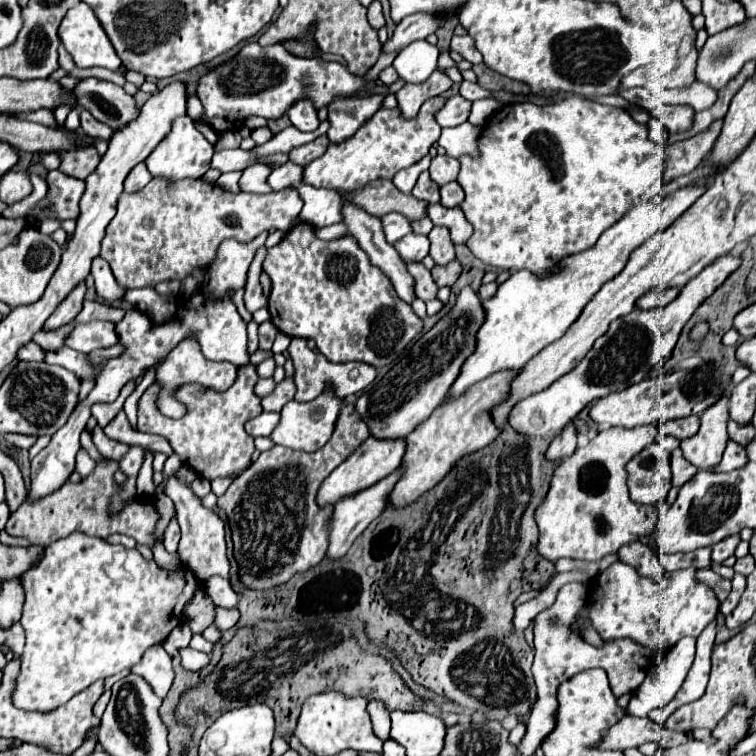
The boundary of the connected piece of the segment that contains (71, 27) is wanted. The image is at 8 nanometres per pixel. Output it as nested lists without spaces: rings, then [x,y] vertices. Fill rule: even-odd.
[[[80,3],[62,19],[58,37],[62,33],[62,43],[72,55],[76,67],[106,67],[116,71],[122,61],[118,61],[114,47],[110,47],[110,39],[100,27],[94,11],[86,3]]]

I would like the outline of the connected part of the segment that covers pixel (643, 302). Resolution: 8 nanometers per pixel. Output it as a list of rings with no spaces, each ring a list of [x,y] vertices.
[[[672,287],[672,289],[664,289],[664,291],[650,291],[650,293],[646,293],[640,301],[638,301],[638,307],[640,309],[654,309],[654,307],[664,307],[664,305],[668,305],[672,299],[676,299],[676,295],[680,293],[680,289],[678,287]]]

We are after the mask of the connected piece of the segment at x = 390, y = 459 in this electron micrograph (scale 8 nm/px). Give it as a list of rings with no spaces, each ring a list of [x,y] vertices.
[[[368,437],[340,467],[336,467],[332,471],[332,475],[322,483],[320,491],[318,491],[318,503],[320,505],[334,505],[338,499],[358,493],[362,489],[366,489],[368,485],[374,485],[376,481],[384,479],[386,475],[390,475],[394,469],[400,467],[402,457],[406,453],[406,439],[376,439],[376,437]]]

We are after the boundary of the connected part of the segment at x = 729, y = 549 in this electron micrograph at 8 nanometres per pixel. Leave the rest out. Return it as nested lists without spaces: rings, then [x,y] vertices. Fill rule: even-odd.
[[[734,535],[734,537],[726,537],[726,541],[720,541],[718,545],[712,545],[712,563],[722,563],[730,555],[734,555],[734,549],[738,543],[740,543],[740,537]]]

